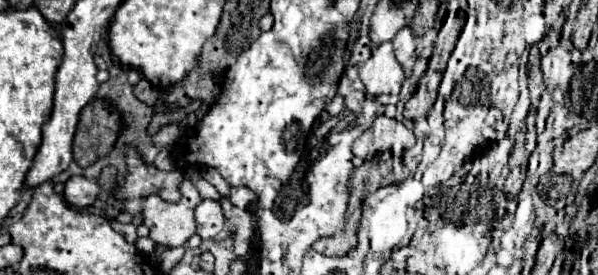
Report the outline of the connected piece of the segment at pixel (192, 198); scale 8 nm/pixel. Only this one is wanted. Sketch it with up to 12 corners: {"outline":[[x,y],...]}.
{"outline":[[187,179],[179,203],[143,201],[143,223],[155,245],[179,247],[195,233],[201,195]]}

